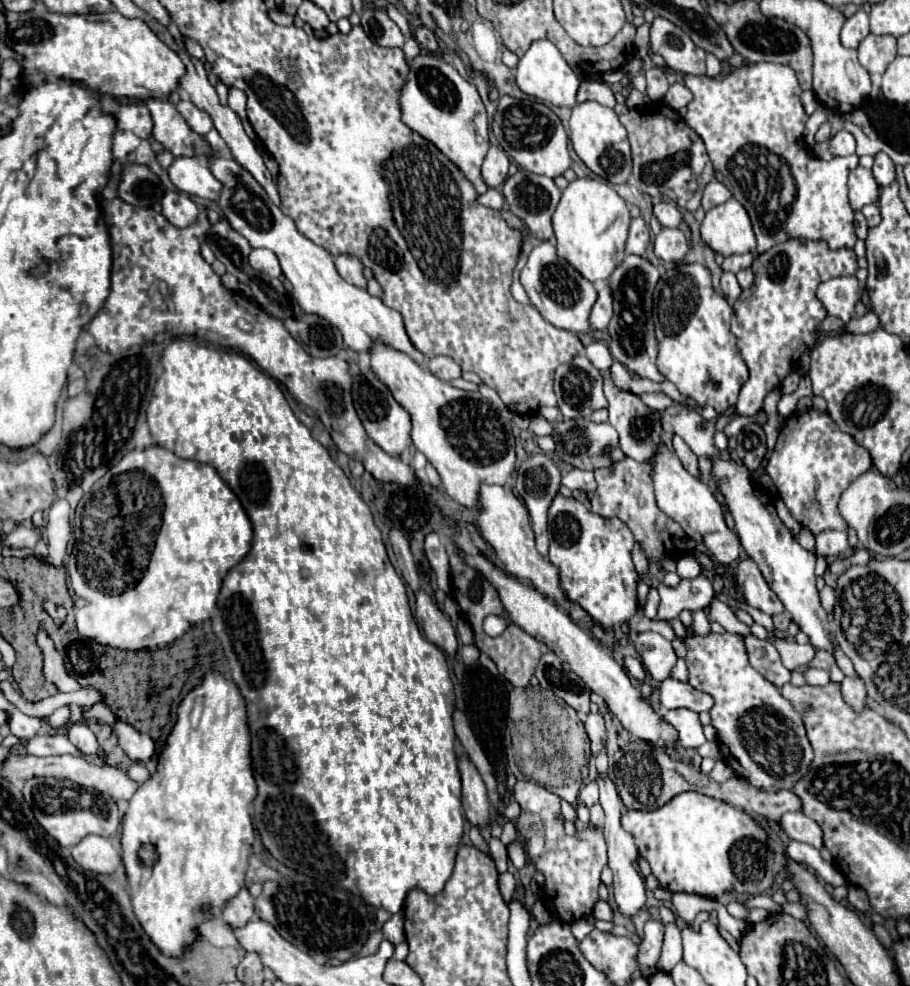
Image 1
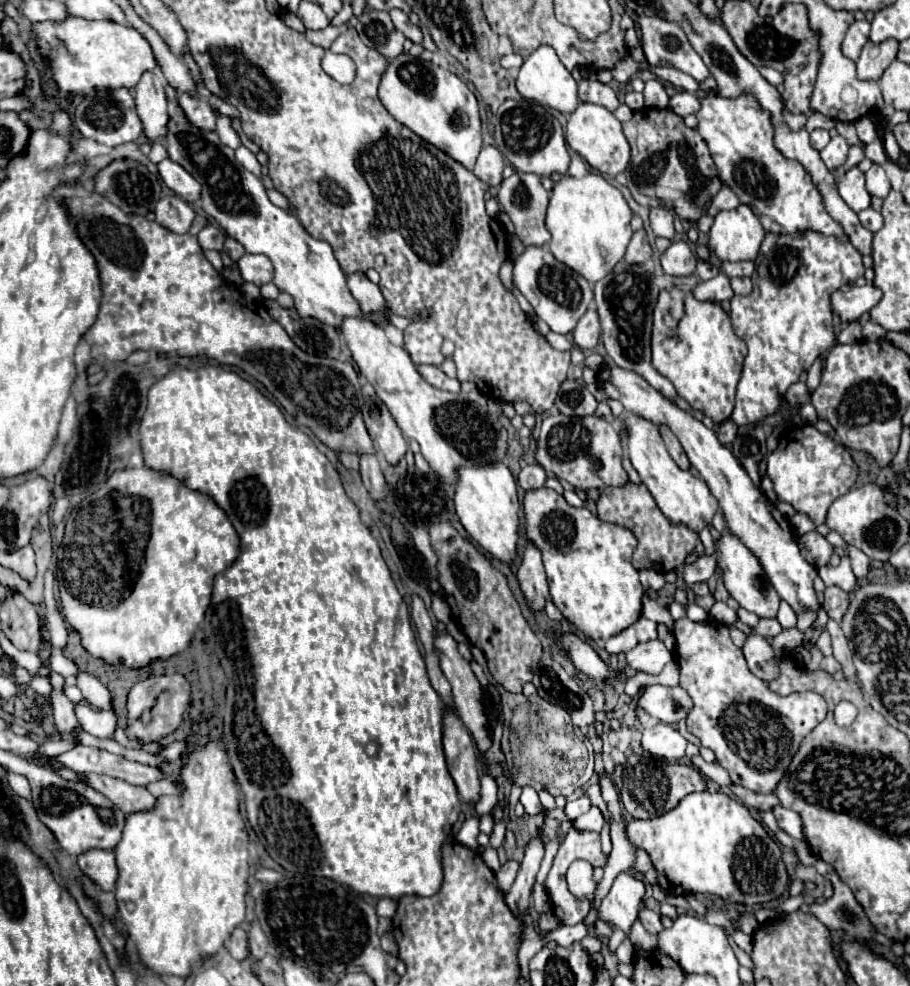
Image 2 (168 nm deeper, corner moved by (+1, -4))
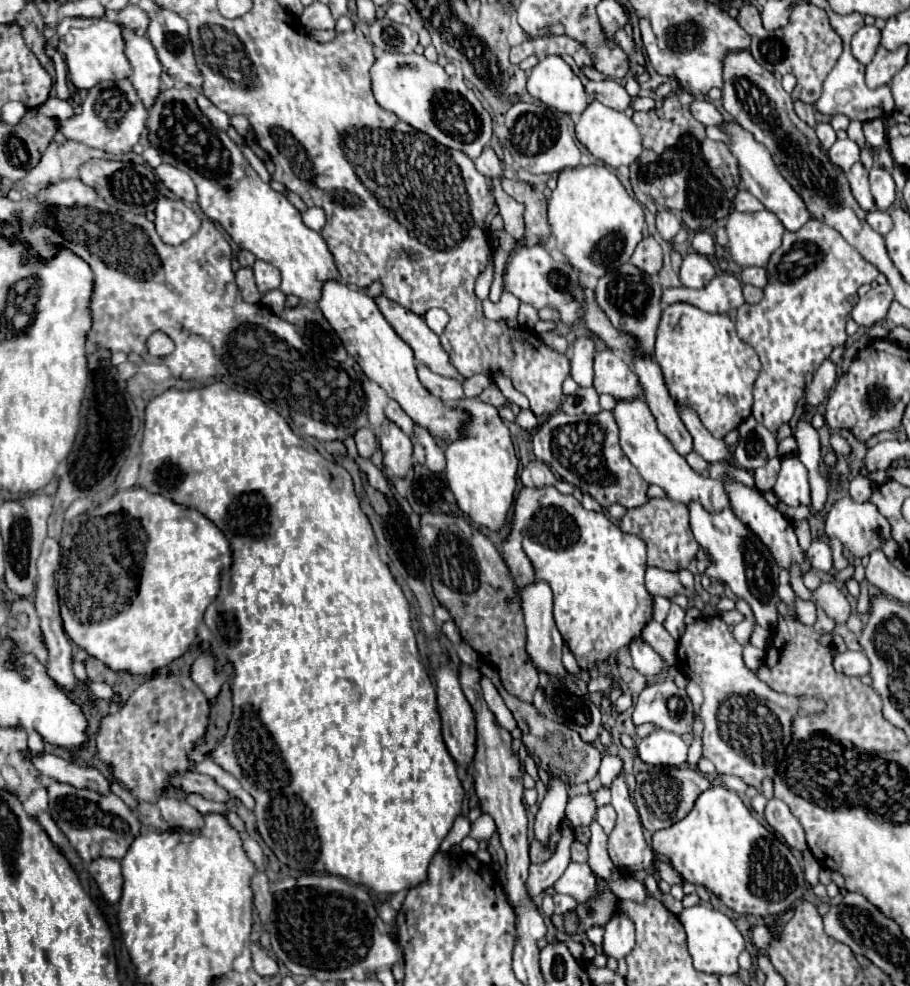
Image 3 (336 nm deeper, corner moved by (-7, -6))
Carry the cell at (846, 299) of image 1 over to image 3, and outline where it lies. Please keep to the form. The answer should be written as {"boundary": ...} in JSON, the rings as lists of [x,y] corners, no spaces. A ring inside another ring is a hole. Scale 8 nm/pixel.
{"boundary":[[[876,284],[864,296],[858,298],[858,304],[852,308],[852,318],[860,326],[874,326],[886,320],[888,308],[894,300],[894,292],[888,284]]]}

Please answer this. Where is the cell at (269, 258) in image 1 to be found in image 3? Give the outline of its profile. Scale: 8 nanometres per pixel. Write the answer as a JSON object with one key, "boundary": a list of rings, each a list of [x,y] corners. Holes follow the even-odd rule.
{"boundary":[[[256,260],[254,264],[254,276],[256,276],[256,286],[260,294],[266,294],[268,290],[274,290],[280,286],[280,274],[276,266],[270,266],[268,262]]]}

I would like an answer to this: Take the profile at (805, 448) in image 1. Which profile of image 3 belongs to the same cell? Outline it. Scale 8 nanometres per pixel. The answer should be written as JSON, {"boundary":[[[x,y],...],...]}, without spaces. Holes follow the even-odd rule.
{"boundary":[[[796,454],[782,458],[782,468],[778,472],[778,480],[772,486],[772,492],[786,506],[810,504],[810,486],[808,474]]]}

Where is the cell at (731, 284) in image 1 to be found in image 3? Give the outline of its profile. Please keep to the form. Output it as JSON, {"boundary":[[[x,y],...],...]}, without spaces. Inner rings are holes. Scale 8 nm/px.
{"boundary":[[[732,274],[716,276],[706,288],[690,290],[690,288],[668,288],[662,292],[662,304],[688,302],[710,314],[726,314],[744,304],[742,284]]]}

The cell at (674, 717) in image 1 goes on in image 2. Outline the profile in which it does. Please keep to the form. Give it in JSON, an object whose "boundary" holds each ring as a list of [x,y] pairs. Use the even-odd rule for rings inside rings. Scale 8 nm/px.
{"boundary":[[[658,722],[652,728],[644,728],[642,732],[644,752],[650,752],[652,756],[664,758],[668,762],[680,760],[686,754],[686,746],[688,740],[666,722]]]}

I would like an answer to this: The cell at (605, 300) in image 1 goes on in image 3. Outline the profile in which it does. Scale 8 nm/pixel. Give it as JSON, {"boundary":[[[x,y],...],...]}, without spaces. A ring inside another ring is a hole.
{"boundary":[[[578,338],[572,344],[572,358],[570,358],[570,376],[578,386],[590,386],[594,378],[594,344],[590,338]]]}

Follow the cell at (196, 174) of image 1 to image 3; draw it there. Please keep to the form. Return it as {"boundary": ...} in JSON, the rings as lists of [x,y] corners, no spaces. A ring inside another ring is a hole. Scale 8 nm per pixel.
{"boundary":[[[160,164],[160,166],[156,168],[156,176],[158,176],[158,178],[162,180],[162,184],[164,184],[168,190],[172,190],[180,200],[184,200],[184,202],[194,202],[194,200],[198,198],[196,186],[194,186],[192,178],[190,178],[186,172],[178,170],[176,166]]]}

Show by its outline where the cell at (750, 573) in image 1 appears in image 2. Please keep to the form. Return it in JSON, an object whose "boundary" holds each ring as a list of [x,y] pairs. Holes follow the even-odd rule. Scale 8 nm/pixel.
{"boundary":[[[728,532],[716,542],[716,548],[720,550],[718,566],[722,570],[722,580],[724,580],[726,590],[730,592],[730,596],[742,608],[758,614],[760,618],[776,618],[778,606],[780,606],[780,598],[778,598],[776,590],[774,590],[774,586],[770,584],[768,576],[764,574],[758,558],[734,534],[728,534]]]}

